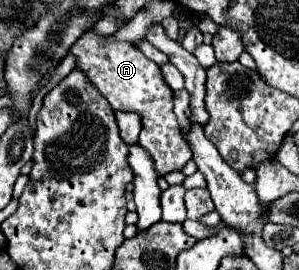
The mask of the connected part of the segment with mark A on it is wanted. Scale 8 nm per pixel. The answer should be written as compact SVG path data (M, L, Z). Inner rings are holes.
M92 31L84 33L70 49L78 67L88 75L94 87L108 99L114 111L134 111L142 117L140 145L152 155L158 175L180 171L192 157L188 143L180 135L178 119L172 111L172 89L166 85L160 67L140 53L132 43L100 39ZM114 45L114 47L112 47Z

